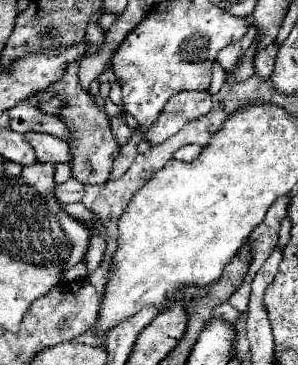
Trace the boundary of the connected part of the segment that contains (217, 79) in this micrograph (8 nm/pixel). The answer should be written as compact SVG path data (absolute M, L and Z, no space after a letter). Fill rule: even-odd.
M214 62L214 74L212 74L212 84L210 84L210 92L212 94L216 94L222 88L224 76L226 76L226 72L222 70L222 66L218 66L218 62Z

